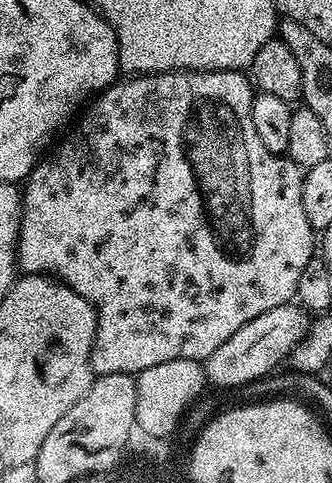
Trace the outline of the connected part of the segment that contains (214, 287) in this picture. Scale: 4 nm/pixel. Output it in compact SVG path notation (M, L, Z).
M176 69L166 73L129 75L124 79L114 81L105 92L98 93L96 97L92 98L91 104L76 118L72 128L52 146L48 155L42 156L38 160L35 168L31 170L24 182L21 194L21 226L17 236L17 268L22 274L39 273L55 277L67 287L71 287L71 291L83 295L83 299L87 299L87 303L93 305L93 309L97 313L97 330L95 331L89 362L94 374L97 375L102 373L132 373L136 375L147 371L147 367L156 367L158 363L171 363L171 359L191 359L192 361L204 362L205 358L211 355L211 351L216 351L219 343L227 343L227 339L231 339L231 335L235 335L235 331L239 331L239 327L243 327L243 323L251 323L251 319L263 315L263 311L271 311L271 307L290 304L297 296L299 275L303 272L303 267L307 267L309 260L315 256L315 230L311 227L311 223L307 223L307 215L303 212L303 187L301 186L303 171L287 155L272 153L267 151L267 147L263 147L263 142L255 131L255 123L251 123L251 107L255 96L255 86L242 70Z

